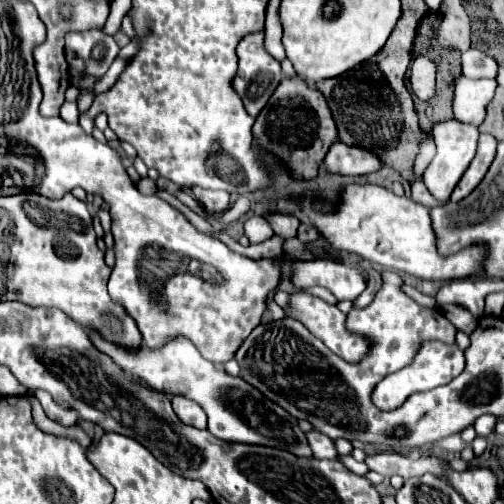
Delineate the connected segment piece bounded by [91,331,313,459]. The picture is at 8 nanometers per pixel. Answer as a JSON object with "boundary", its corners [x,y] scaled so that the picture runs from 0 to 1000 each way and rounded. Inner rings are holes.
{"boundary":[[[181,657],[181,677],[188,681],[188,688],[196,688],[196,696],[212,700],[244,736],[252,736],[256,744],[280,748],[308,776],[339,780],[339,784],[367,784],[383,792],[387,800],[395,800],[415,827],[411,851],[427,867],[442,875],[565,891],[565,895],[577,895],[581,903],[609,907],[609,911],[621,907],[609,867],[597,855],[593,835],[581,823],[573,823],[562,808],[530,792],[506,768],[486,760],[478,748],[458,748],[442,732],[431,732],[419,716],[403,712],[379,677],[351,669],[339,681],[331,681],[323,692],[300,696],[292,688],[280,688],[276,700],[256,700],[244,688],[232,688],[200,673],[200,665],[188,657]],[[331,712],[351,712],[351,716],[331,720]]]}

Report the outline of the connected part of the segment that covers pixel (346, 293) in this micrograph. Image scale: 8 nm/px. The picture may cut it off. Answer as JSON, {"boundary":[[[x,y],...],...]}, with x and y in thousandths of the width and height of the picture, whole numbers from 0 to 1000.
{"boundary":[[[653,514],[581,518],[577,562],[585,573],[605,573],[617,565],[649,569],[673,597],[704,597],[716,577],[728,573],[728,560],[712,532],[694,524],[661,522]]]}

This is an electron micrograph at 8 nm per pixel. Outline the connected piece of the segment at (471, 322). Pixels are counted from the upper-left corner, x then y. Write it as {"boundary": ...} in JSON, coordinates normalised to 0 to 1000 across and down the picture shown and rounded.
{"boundary":[[[883,605],[879,609],[879,621],[883,629],[919,661],[935,665],[935,657],[942,657],[946,649],[946,633],[935,625],[935,617],[927,617],[923,609],[911,609],[911,605]]]}

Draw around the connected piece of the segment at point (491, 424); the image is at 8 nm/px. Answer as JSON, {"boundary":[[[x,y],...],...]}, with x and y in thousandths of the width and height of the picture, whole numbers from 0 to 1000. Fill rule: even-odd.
{"boundary":[[[958,823],[958,827],[950,827],[946,835],[942,835],[938,847],[942,847],[946,863],[966,867],[966,863],[982,859],[982,843],[986,843],[986,827],[982,827],[982,823]]]}

